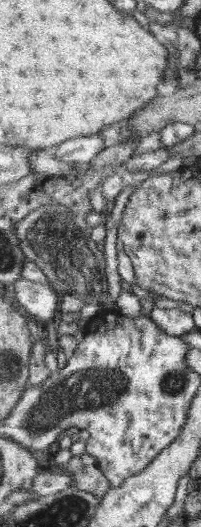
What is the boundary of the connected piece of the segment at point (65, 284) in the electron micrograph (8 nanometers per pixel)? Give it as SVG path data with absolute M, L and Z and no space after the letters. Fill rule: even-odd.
M48 202L46 205L38 206L32 210L29 216L16 223L16 236L20 240L20 248L28 256L28 260L36 262L48 276L49 284L61 295L69 294L75 298L94 304L104 303L108 295L108 278L104 272L103 253L99 251L95 243L103 241L105 237L105 227L103 223L90 229L86 223L87 218L76 215L72 209L64 204Z

